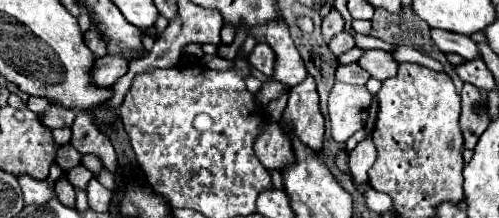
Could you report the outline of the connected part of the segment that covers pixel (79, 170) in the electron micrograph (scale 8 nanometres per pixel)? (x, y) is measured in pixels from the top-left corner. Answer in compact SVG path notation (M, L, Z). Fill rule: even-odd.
M78 165L74 171L68 171L66 177L68 177L68 181L70 181L74 187L78 187L78 189L84 191L84 189L86 189L86 183L92 179L92 173L90 173L86 167Z

